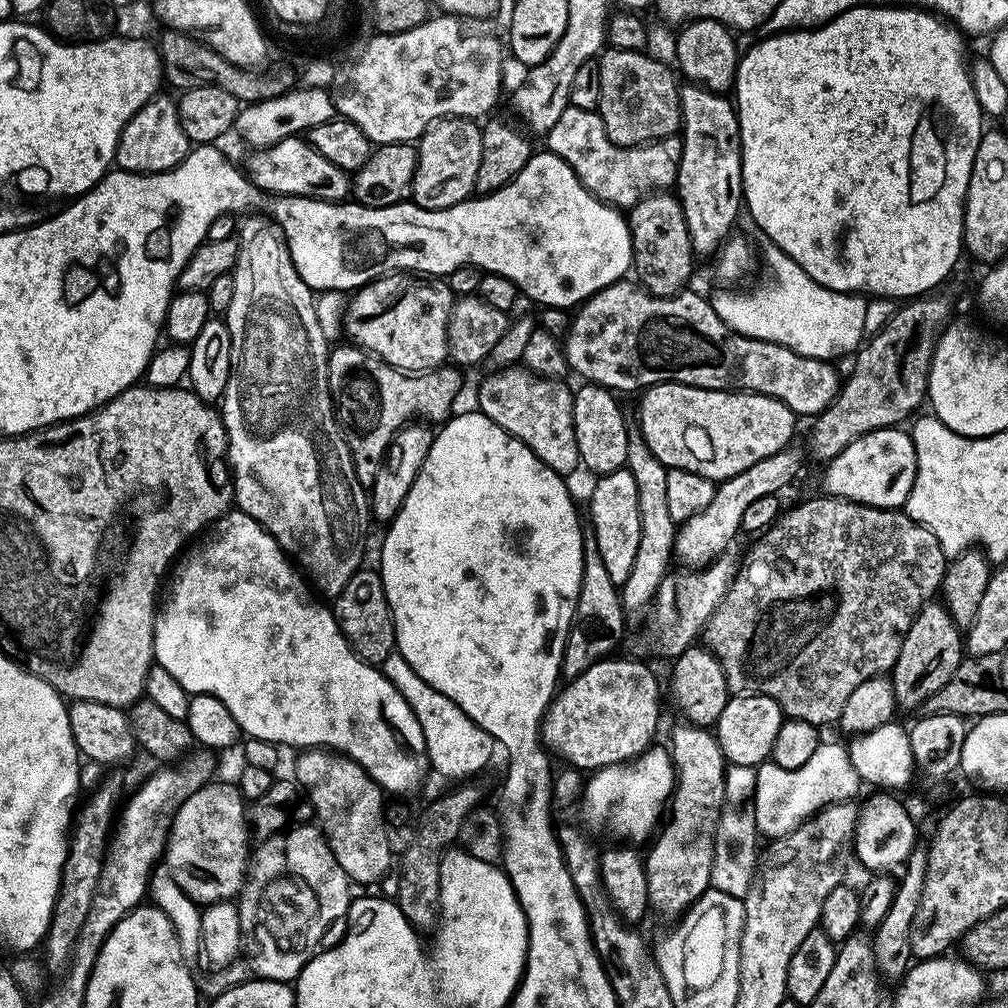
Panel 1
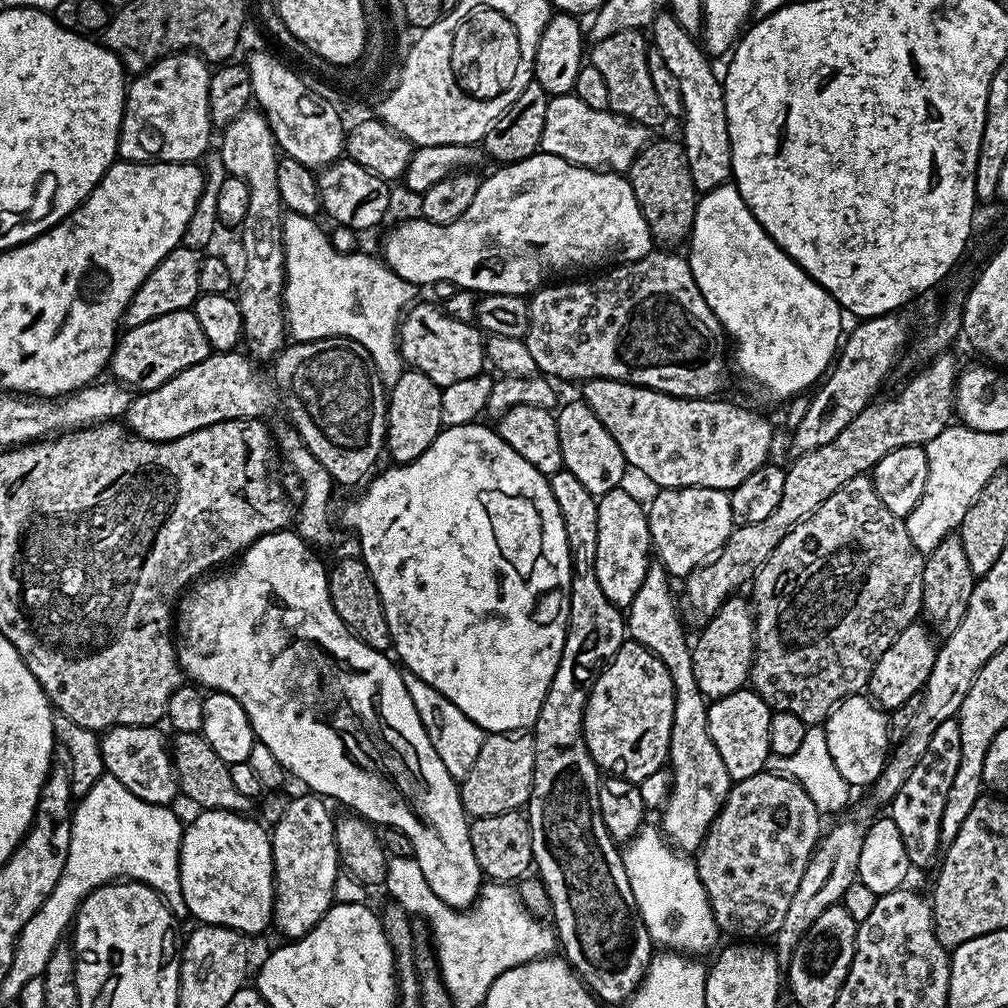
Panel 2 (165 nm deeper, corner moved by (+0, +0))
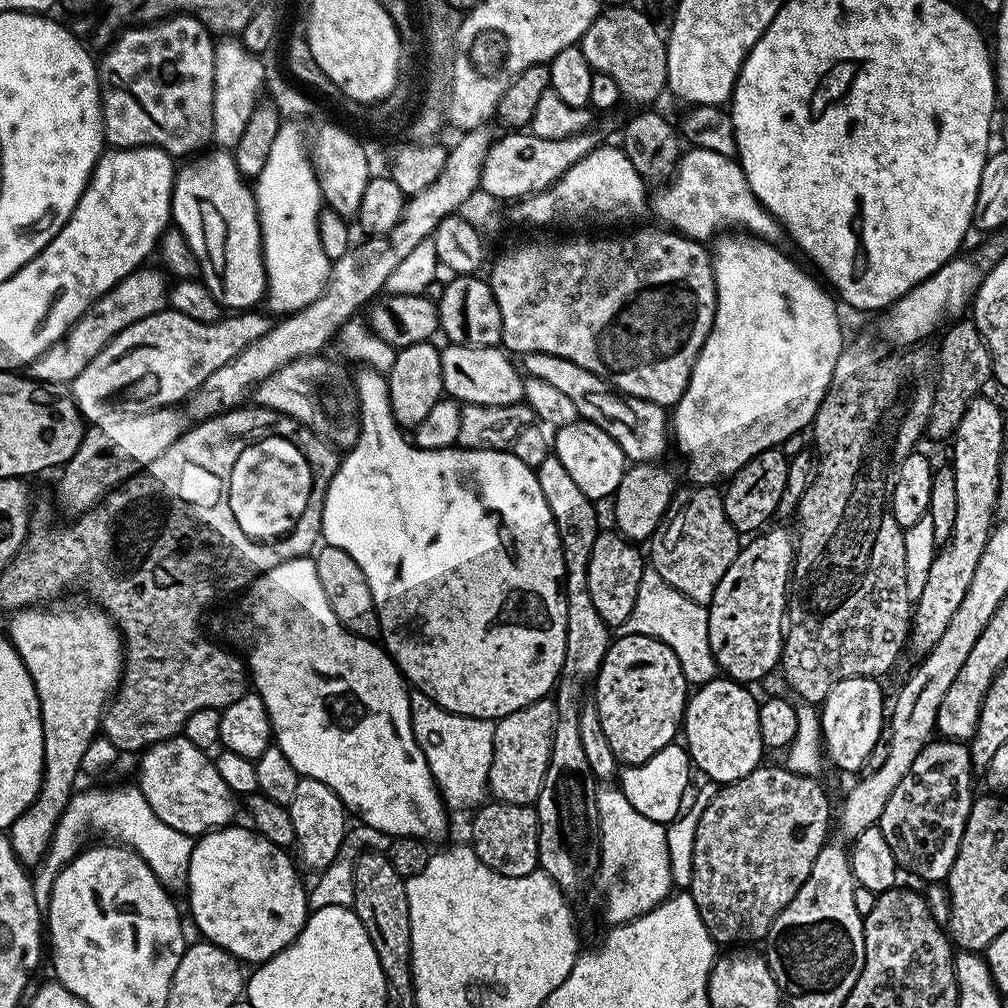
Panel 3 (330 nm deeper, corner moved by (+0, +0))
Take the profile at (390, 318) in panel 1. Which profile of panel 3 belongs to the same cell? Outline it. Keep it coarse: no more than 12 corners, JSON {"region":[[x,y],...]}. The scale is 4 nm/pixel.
{"region":[[448,344],[445,393],[461,405],[523,401],[525,377],[503,347]]}

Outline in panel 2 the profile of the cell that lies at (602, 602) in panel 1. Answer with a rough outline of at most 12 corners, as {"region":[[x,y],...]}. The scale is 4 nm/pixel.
{"region":[[550,477],[568,633],[530,732],[532,862],[563,959],[605,1005],[654,942],[602,822],[584,711],[626,643],[597,497]]}

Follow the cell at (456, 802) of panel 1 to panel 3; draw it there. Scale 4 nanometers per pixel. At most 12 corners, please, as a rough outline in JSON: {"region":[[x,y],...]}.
{"region":[[556,701],[495,721],[488,792],[535,805],[550,766]]}

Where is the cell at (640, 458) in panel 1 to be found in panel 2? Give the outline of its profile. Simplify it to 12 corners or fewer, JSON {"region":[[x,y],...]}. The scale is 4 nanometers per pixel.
{"region":[[649,563],[626,632],[674,682],[671,788],[658,824],[692,854],[734,781],[663,563]]}

